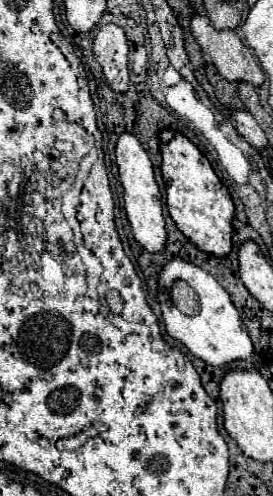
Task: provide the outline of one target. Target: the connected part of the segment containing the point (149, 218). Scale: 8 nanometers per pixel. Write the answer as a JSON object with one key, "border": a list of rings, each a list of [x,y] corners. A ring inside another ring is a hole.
{"border":[[[123,133],[117,141],[117,167],[119,167],[119,179],[123,183],[123,199],[125,199],[125,211],[133,229],[135,241],[149,253],[161,253],[167,243],[167,231],[165,231],[165,219],[163,219],[163,203],[161,203],[161,191],[155,181],[153,163],[141,143],[131,135]]]}

